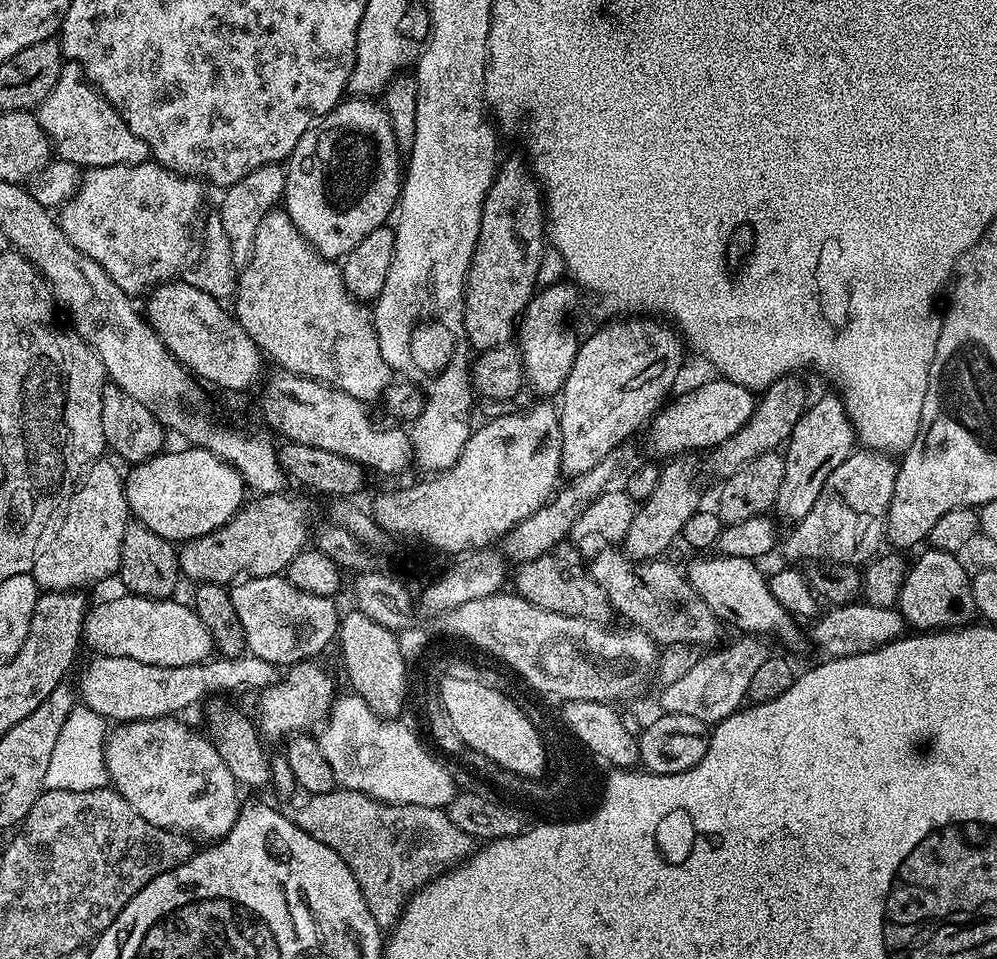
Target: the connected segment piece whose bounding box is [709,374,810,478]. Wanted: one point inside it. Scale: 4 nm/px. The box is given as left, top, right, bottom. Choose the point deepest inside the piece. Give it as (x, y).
(785, 401)

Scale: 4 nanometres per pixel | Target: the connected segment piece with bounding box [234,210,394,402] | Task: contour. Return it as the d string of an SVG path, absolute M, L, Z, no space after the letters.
M273 210L266 214L266 218L262 218L262 222L258 226L254 238L254 246L252 254L247 264L243 265L242 271L238 276L238 285L234 295L234 315L238 323L242 326L242 330L246 330L246 334L250 334L250 338L254 338L254 342L264 353L269 361L272 360L285 372L293 372L299 376L305 376L311 380L320 380L327 384L330 388L337 388L346 394L350 394L354 398L371 402L371 400L379 401L384 395L384 391L388 389L389 384L393 383L394 373L388 364L382 358L382 350L378 342L378 334L376 333L376 325L374 323L374 312L367 303L361 302L349 292L346 282L344 281L344 273L341 265L334 260L326 260L322 253L316 251L316 247L310 243L298 230L298 226L294 226L294 222L290 218L290 214L283 210Z

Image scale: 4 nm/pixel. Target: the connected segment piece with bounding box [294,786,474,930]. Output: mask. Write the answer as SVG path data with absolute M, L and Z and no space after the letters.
M337 787L333 792L308 796L305 804L294 812L296 825L310 838L318 838L322 846L330 846L346 866L350 866L350 874L358 882L362 890L362 898L366 898L366 906L370 906L370 914L374 922L382 930L396 927L398 918L404 913L408 899L423 884L437 880L450 868L455 868L462 860L468 859L474 851L474 841L466 834L466 830L458 830L454 822L450 822L447 811L442 808L418 806L417 804L387 804L381 800L370 798L358 790Z

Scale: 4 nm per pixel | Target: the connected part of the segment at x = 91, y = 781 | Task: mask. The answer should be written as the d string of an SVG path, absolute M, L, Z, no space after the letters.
M83 706L72 708L70 718L66 718L66 726L62 726L62 734L58 734L58 743L54 745L50 766L46 769L45 789L98 790L109 787L104 757L104 742L108 739L109 731L104 717L94 714L94 710Z

